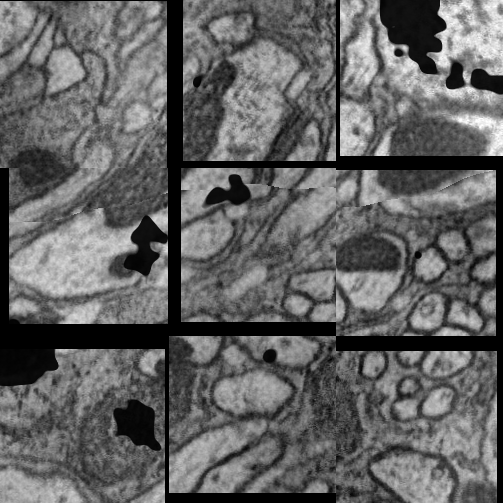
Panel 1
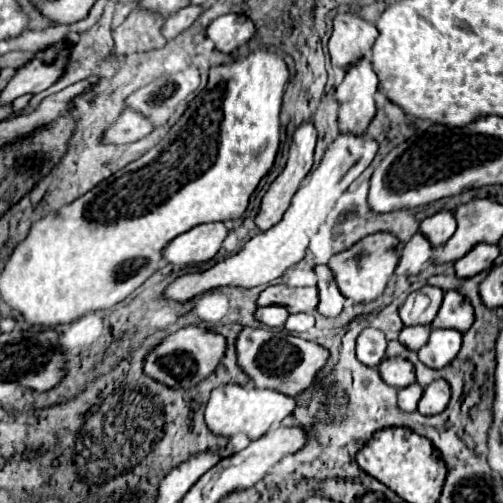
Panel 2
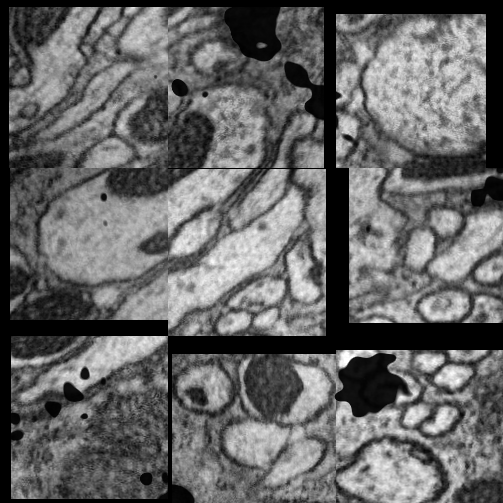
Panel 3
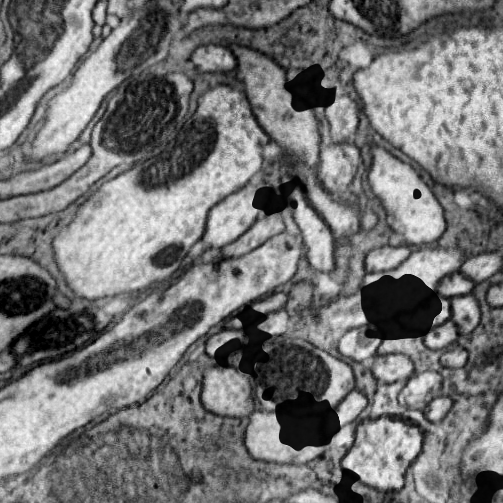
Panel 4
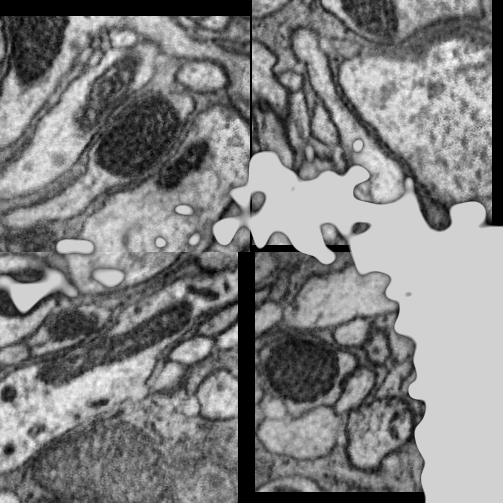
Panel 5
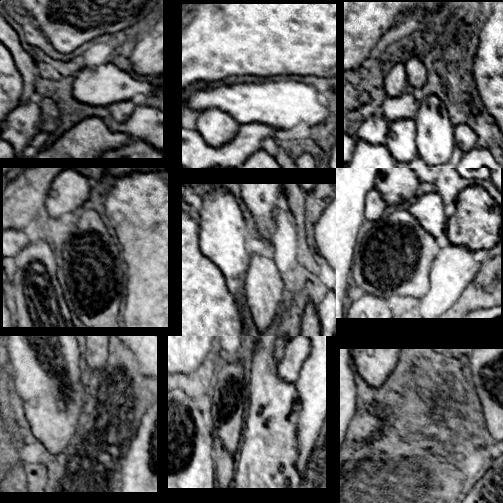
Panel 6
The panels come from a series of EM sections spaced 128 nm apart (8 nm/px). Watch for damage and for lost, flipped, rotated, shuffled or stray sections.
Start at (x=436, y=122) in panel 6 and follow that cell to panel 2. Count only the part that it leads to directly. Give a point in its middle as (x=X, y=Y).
(x=413, y=338)

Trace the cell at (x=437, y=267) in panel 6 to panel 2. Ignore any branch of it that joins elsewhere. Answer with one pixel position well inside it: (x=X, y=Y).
(x=229, y=411)

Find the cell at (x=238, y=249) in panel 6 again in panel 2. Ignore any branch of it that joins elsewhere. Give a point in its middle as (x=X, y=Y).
(x=198, y=246)

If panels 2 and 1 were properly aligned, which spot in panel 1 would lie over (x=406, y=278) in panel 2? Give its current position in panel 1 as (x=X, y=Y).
(x=414, y=283)

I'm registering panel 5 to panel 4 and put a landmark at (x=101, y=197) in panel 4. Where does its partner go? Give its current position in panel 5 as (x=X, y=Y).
(x=99, y=213)

